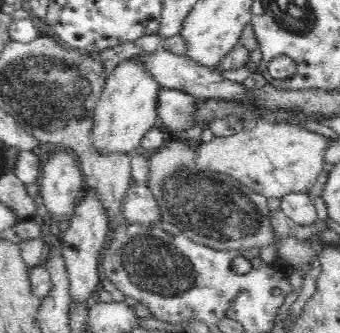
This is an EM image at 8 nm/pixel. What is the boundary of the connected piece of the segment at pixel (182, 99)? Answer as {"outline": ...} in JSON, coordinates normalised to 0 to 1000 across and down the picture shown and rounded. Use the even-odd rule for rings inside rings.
{"outline":[[[471,258],[459,276],[459,327],[468,378],[500,408],[515,390],[532,402],[562,384],[562,309],[568,288],[529,267]]]}

